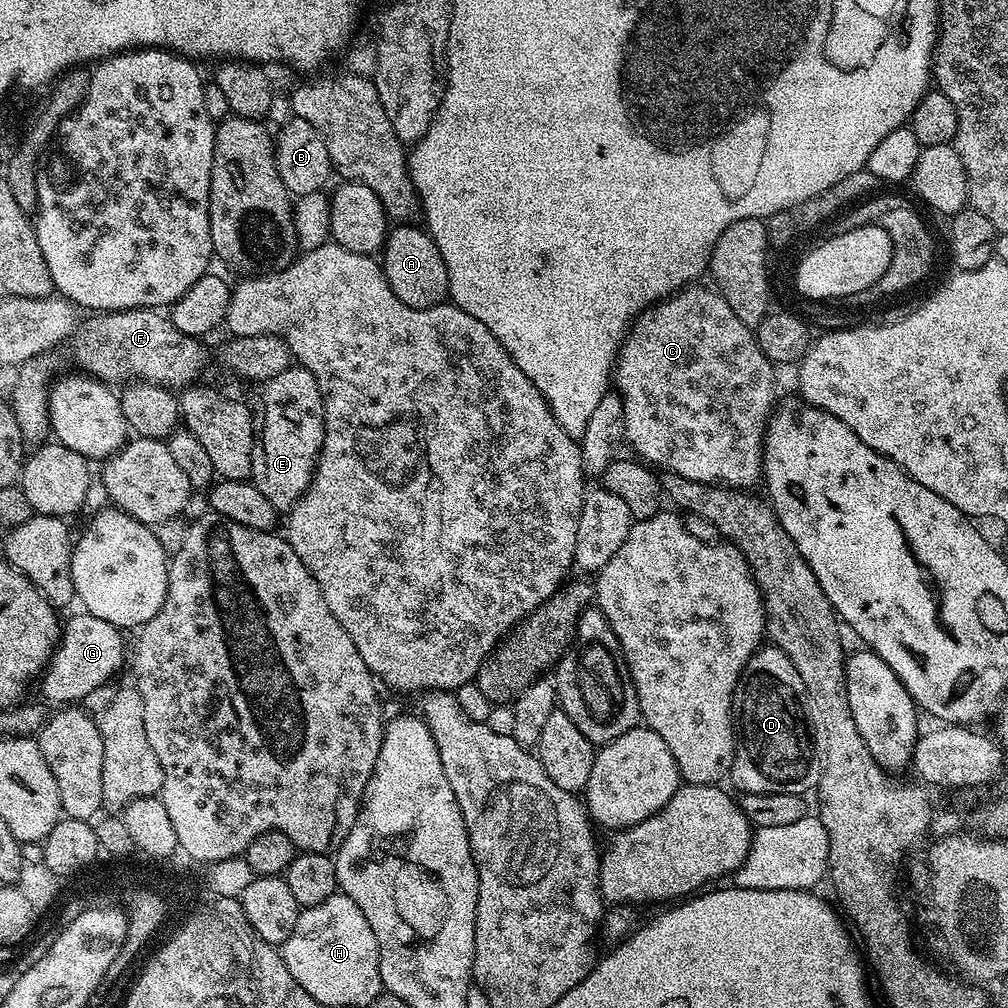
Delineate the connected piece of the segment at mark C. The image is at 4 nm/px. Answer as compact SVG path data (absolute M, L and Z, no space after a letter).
M685 286L679 292L674 292L666 299L659 300L658 303L645 308L632 321L632 326L627 336L624 337L623 344L620 345L620 352L616 356L614 365L614 388L620 393L620 401L624 407L624 440L637 452L633 453L653 469L665 468L663 470L665 473L703 484L714 484L737 490L752 490L755 489L755 484L759 485L762 480L764 434L768 431L768 421L771 420L778 404L776 376L772 373L774 365L766 358L766 354L762 354L753 329L747 328L738 318L738 314L730 310L730 302L726 302L726 298L722 298L720 293L711 287L708 287L709 289L696 287L700 286Z

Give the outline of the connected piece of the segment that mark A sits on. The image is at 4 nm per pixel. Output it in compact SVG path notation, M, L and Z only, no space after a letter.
M404 222L389 231L382 249L384 277L394 290L394 294L406 306L426 310L436 308L449 299L446 262L434 242L434 238L423 227L415 228L415 223Z

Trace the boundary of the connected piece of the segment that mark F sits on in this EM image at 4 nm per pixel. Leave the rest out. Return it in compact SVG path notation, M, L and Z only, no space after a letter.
M132 308L128 312L100 314L72 333L72 360L77 369L109 386L144 381L169 390L195 385L204 368L204 348L195 336L182 334L163 311Z

